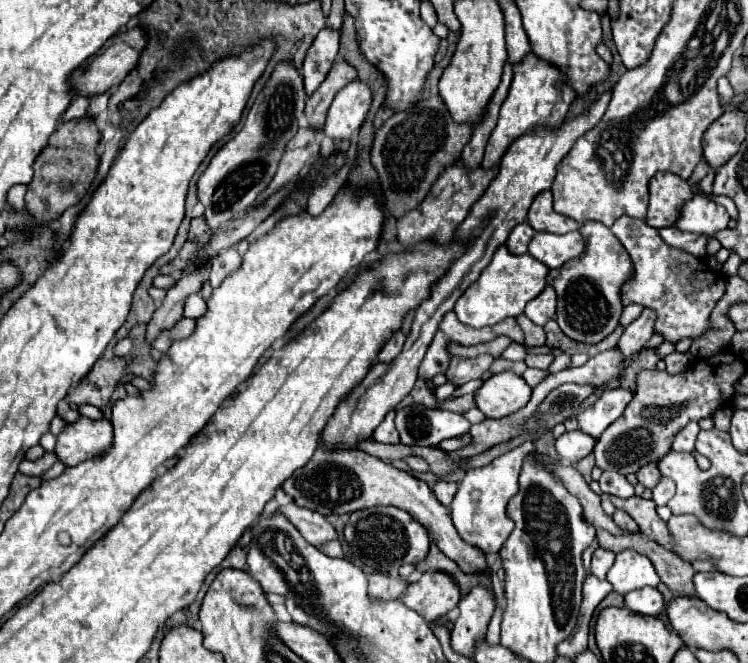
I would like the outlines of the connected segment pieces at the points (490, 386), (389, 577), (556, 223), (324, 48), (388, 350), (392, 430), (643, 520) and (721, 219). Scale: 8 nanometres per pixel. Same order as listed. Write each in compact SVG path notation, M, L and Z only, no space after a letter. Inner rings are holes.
M514 372L492 374L482 388L474 394L476 406L484 412L486 418L502 418L520 408L524 408L530 400L532 388L526 384L522 376Z
M374 572L368 576L368 592L372 598L382 598L382 600L396 600L408 586L406 580L402 580L398 574L380 574Z
M544 190L534 198L528 210L528 222L538 232L554 232L554 234L566 234L570 230L580 228L572 218L554 212L550 190Z
M324 26L318 32L312 46L308 48L308 54L306 54L302 70L300 70L308 94L312 94L322 84L322 80L334 66L334 60L338 54L338 40L340 40L340 32Z
M396 330L396 332L392 334L392 338L388 338L388 340L384 342L384 346L380 348L378 360L380 360L380 362L392 360L392 358L402 350L402 344L404 344L404 332L402 332L402 330Z
M390 410L390 412L386 414L384 422L374 430L374 438L376 438L378 442L384 442L384 444L396 444L396 442L400 442L398 430L396 430L396 426L394 426L394 410Z
M610 496L612 504L618 510L628 512L640 526L640 530L650 538L656 540L658 544L662 544L664 548L668 548L670 542L668 540L668 530L666 530L666 522L662 522L656 514L656 504L654 500L646 500L640 496L632 496L632 498L620 498L620 496Z
M696 194L680 214L680 220L676 222L676 228L692 234L702 236L714 236L720 230L726 230L730 222L730 216L724 206L708 200L706 196Z

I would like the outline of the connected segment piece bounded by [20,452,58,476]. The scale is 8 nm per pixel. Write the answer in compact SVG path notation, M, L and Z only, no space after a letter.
M52 452L52 454L44 454L44 456L42 456L40 460L36 460L36 462L22 460L22 462L20 462L20 472L22 472L22 474L28 474L28 476L40 476L40 474L44 474L56 460L58 460L58 458L54 456L54 452Z

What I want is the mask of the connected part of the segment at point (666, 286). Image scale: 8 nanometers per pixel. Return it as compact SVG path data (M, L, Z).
M620 216L612 232L628 250L634 262L634 278L628 280L622 288L624 306L638 302L646 308L656 310L656 332L664 334L666 340L678 342L680 338L698 338L708 328L708 316L714 304L724 294L724 278L708 268L708 264L688 252L678 252L660 240L658 230L648 230L642 220L632 216Z

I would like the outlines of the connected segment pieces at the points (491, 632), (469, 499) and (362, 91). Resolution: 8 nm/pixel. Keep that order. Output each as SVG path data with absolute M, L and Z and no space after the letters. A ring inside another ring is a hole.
M498 608L492 616L492 620L490 620L488 634L486 634L488 644L498 644L500 642L500 620L502 620L502 608Z
M526 444L498 456L484 468L472 468L464 474L462 482L458 484L458 492L452 500L450 514L454 520L454 526L458 528L460 536L468 540L468 544L474 544L484 554L498 552L510 532L514 530L514 522L508 518L506 508L508 502L518 494L518 474L522 470L522 462L530 448Z
M352 82L344 86L336 94L326 114L324 136L344 144L354 140L354 134L360 132L360 126L368 116L370 104L372 104L372 96L364 82Z

